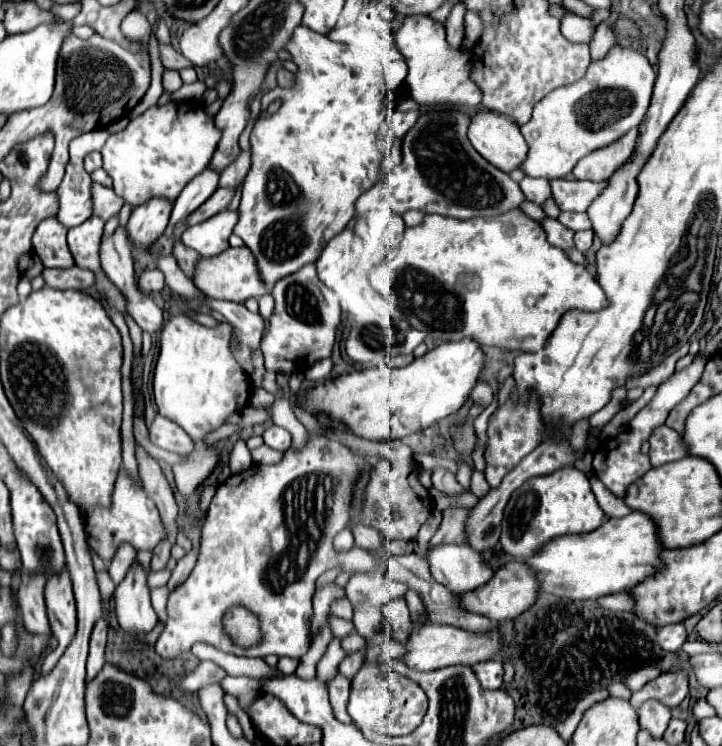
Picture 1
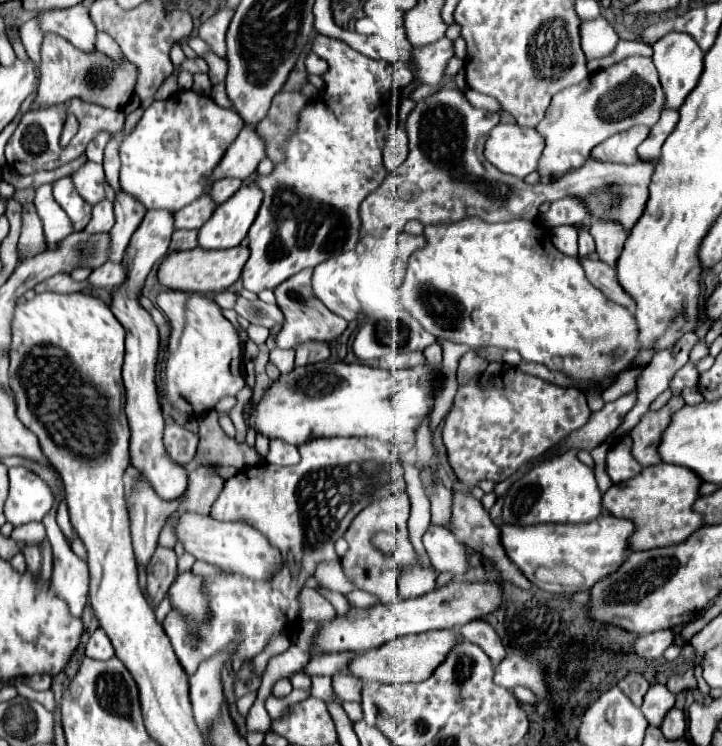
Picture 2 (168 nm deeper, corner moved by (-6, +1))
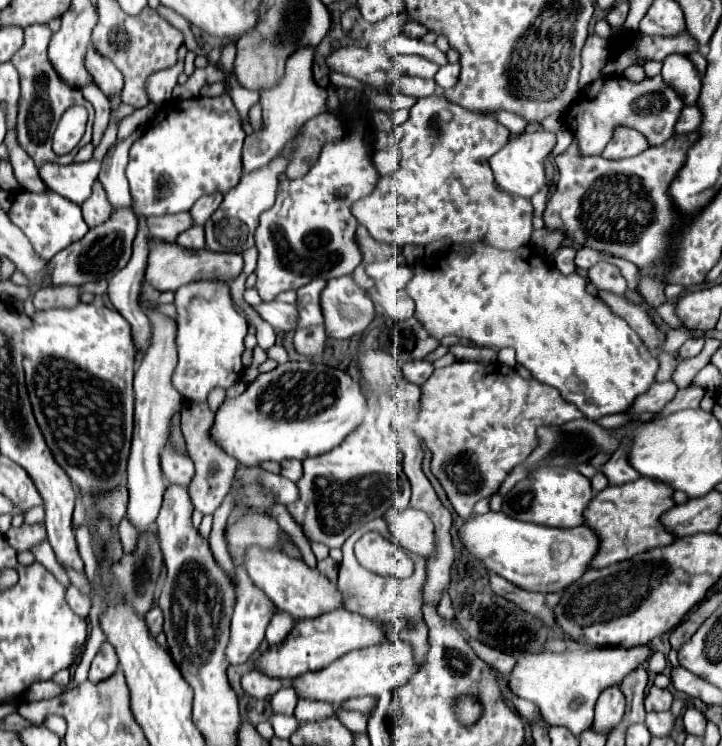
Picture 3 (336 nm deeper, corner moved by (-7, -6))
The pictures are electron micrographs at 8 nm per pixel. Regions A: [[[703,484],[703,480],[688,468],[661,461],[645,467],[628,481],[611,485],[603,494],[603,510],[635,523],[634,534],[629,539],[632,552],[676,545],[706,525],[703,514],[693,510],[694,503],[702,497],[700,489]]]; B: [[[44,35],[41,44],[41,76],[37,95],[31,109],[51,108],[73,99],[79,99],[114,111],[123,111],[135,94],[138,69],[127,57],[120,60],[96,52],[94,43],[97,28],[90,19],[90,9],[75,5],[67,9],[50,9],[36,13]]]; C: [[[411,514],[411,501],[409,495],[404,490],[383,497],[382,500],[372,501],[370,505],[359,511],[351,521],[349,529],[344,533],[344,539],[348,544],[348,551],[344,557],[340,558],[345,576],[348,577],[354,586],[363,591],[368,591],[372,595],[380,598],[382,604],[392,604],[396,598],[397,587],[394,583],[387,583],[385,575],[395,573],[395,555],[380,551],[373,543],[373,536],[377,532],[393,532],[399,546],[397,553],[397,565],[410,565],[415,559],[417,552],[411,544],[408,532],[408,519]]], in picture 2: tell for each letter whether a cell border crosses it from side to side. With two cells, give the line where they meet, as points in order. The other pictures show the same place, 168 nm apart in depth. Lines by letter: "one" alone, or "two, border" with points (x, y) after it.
A: one
B: two, border (44, 35), (54, 33), (62, 36), (84, 51), (94, 51)
C: one

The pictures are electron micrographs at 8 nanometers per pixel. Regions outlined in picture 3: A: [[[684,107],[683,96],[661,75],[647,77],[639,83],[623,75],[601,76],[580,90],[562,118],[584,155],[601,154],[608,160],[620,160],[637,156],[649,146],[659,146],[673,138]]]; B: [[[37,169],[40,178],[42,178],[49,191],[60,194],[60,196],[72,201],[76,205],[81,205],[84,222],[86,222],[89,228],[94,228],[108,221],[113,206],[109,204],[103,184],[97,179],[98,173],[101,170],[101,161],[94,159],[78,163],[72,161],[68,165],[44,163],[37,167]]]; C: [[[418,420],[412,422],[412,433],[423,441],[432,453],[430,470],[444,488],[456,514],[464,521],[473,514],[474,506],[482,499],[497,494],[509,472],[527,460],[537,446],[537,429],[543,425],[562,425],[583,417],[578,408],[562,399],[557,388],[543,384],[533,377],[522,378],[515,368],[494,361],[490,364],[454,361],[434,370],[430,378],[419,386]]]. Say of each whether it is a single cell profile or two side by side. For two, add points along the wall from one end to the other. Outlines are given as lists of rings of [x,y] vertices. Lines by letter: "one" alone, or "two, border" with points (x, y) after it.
A: two, border (649, 145), (646, 138), (639, 131), (625, 125), (619, 125), (612, 131), (601, 153)
B: two, border (97, 179), (91, 186), (90, 194), (80, 204)
C: one

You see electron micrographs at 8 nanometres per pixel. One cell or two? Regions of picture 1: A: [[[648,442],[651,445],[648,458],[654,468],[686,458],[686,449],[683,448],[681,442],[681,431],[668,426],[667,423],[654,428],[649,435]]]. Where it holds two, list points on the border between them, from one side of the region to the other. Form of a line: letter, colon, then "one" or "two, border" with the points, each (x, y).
A: one

